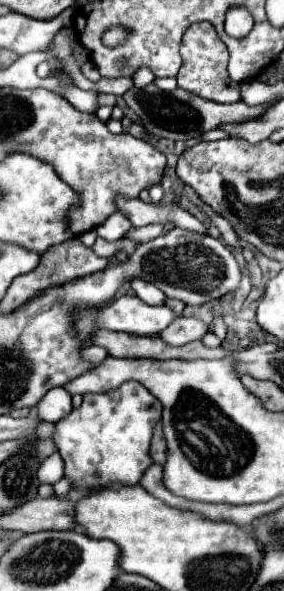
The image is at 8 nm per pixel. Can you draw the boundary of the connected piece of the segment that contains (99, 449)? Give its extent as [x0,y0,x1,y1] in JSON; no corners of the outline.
[52,382,162,488]

